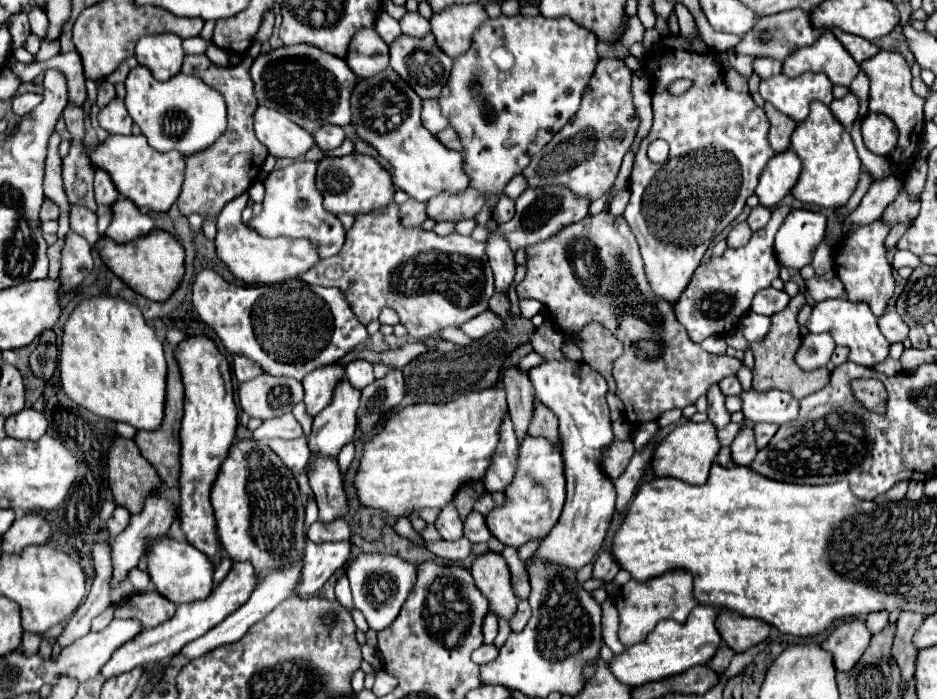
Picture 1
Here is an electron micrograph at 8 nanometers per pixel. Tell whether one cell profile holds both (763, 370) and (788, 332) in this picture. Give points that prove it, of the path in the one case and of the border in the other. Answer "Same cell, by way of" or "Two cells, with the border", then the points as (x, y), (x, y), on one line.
Same cell, by way of (780, 353)

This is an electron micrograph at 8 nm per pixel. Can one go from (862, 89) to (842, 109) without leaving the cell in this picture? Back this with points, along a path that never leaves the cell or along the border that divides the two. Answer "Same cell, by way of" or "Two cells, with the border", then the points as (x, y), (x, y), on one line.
Two cells, with the border (850, 91), (853, 91), (860, 98), (860, 112), (858, 115), (858, 120)

